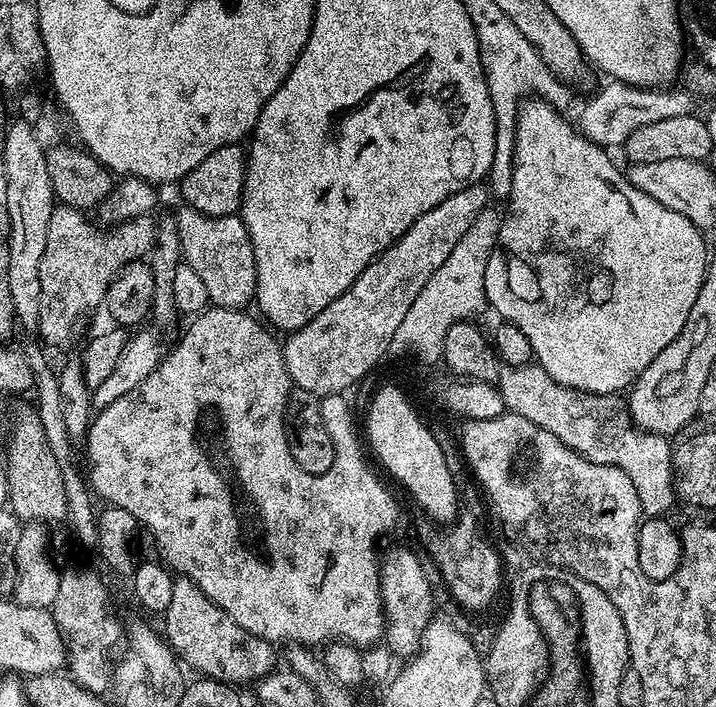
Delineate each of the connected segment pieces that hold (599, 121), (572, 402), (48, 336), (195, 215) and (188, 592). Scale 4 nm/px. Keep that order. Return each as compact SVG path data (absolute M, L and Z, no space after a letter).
M620 81L608 82L584 106L578 126L588 140L603 148L623 147L626 138L641 126L660 122L663 118L691 115L696 105L692 94L678 88L640 88Z
M535 362L523 368L501 367L498 387L505 409L511 415L526 418L542 426L542 430L550 430L554 438L590 462L618 466L618 470L625 472L630 482L634 482L634 490L638 490L640 510L645 517L663 517L677 503L676 487L672 485L673 445L668 444L669 437L637 428L627 403L619 395L600 396L596 392L563 388Z
M57 206L52 209L50 226L46 229L46 250L42 250L40 267L42 306L38 306L38 336L45 345L53 344L56 348L74 343L83 334L88 315L105 303L108 287L116 275L145 255L144 240L148 246L156 242L158 224L152 218L143 221L144 232L136 228L140 226L132 226L127 229L128 236L123 236L120 230L113 231L116 232L113 236L103 236L101 229L84 216L87 215L81 209Z
M187 206L174 216L180 255L183 263L194 266L194 271L206 285L209 301L218 308L247 309L256 295L256 259L250 234L239 215L218 216L199 212Z
M176 576L170 606L162 613L163 635L185 665L197 668L201 677L218 680L229 686L251 685L270 675L277 667L277 649L267 640L251 636L226 610L222 610L188 576Z

